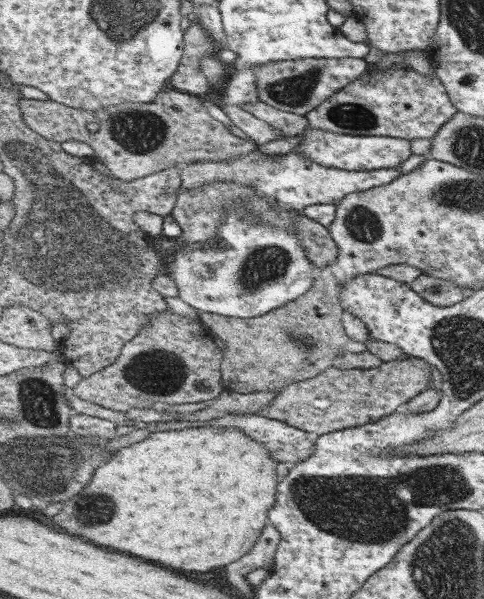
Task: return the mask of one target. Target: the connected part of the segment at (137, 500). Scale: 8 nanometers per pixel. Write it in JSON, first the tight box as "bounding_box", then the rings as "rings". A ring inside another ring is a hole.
{"bounding_box":[54,425,280,572],"rings":[[[209,425],[155,431],[144,440],[120,449],[99,467],[95,472],[96,478],[92,478],[90,492],[84,490],[78,500],[70,500],[64,512],[54,520],[62,528],[74,534],[78,532],[102,546],[110,546],[120,552],[130,550],[136,552],[132,556],[142,556],[172,568],[210,572],[218,566],[240,560],[258,542],[266,526],[268,512],[276,504],[280,482],[276,462],[279,459],[277,453],[236,427]]]}

